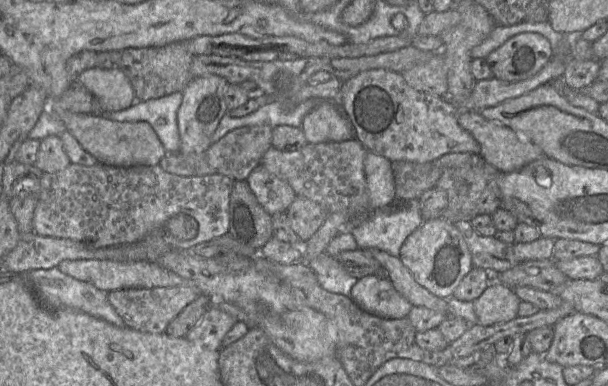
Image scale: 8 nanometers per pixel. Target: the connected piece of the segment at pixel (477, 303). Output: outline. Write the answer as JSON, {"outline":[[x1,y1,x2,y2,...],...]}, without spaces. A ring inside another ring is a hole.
{"outline":[[492,281,483,293,473,301,477,323,490,326,512,320,517,317,521,301,512,288]]}

